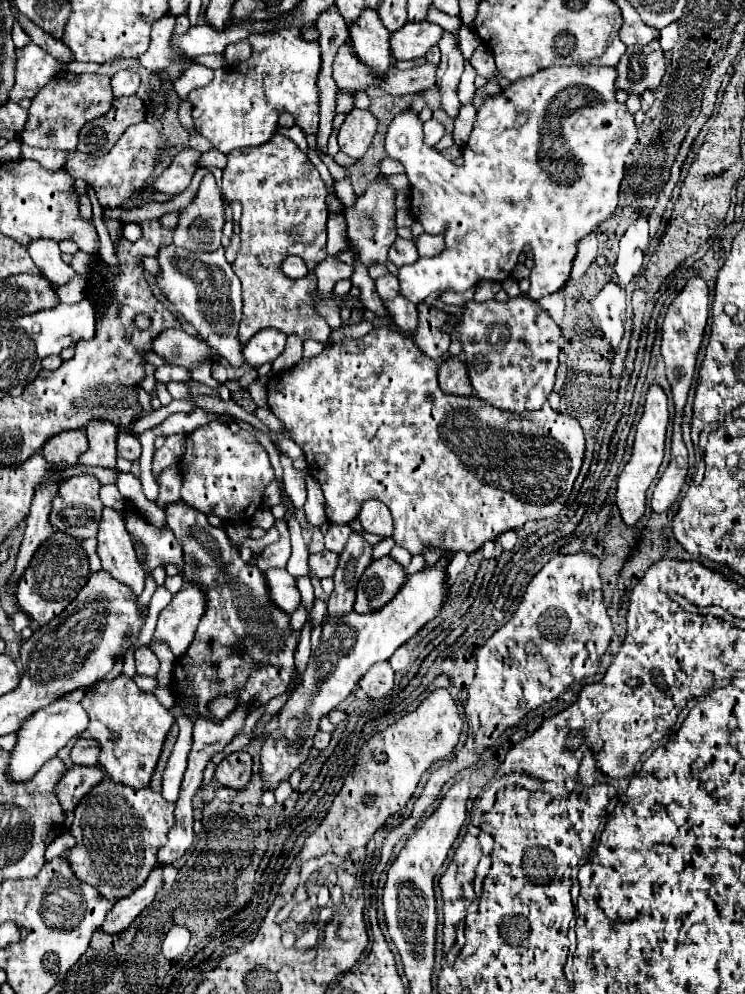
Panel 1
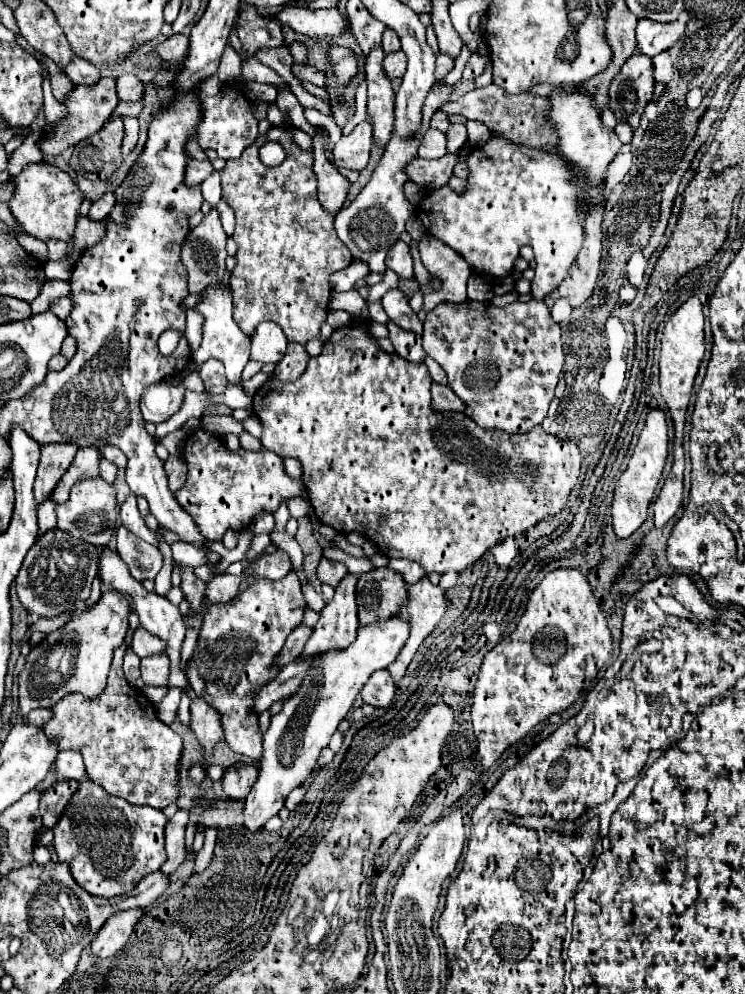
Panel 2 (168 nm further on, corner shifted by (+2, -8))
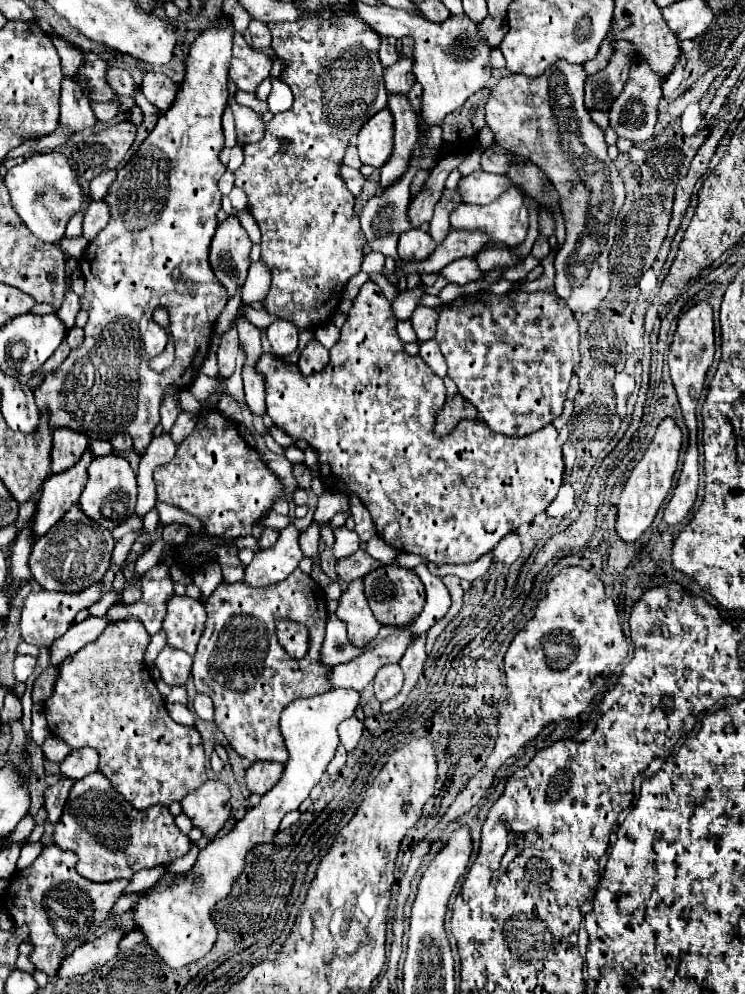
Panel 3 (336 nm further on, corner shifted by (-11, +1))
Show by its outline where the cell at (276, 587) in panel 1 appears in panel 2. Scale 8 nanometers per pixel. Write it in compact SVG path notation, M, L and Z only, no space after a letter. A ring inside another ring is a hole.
M183 566L181 588L189 606L203 616L203 628L199 628L195 652L185 676L195 694L221 716L227 746L235 754L257 762L263 754L263 736L259 732L259 714L253 710L253 700L257 692L279 674L281 668L273 666L273 660L279 656L291 630L303 622L307 604L301 594L301 582L295 572L277 582L257 580L235 600L207 610L201 610L207 582L197 580L189 566Z

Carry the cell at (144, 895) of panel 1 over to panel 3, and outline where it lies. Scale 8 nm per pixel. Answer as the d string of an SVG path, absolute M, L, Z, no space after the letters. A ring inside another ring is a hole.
M116 927L116 929L110 929L108 933L104 933L102 937L80 945L72 953L72 959L68 959L68 963L64 963L64 967L60 967L58 977L74 977L78 973L82 975L82 973L102 967L104 963L108 963L110 959L114 959L118 955L122 937L124 937L122 929Z

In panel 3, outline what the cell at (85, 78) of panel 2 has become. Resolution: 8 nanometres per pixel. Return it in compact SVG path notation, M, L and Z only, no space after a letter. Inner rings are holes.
M108 67L106 71L106 83L118 93L118 95L132 95L132 91L136 89L130 73L126 69L120 67Z

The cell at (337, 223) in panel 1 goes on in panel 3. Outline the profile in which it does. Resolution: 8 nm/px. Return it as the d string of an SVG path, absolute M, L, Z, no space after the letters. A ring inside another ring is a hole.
M340 165L340 177L344 179L346 187L350 189L350 193L356 197L360 195L362 191L362 185L364 185L364 175L358 171L358 169L352 169L352 167L346 167L346 165Z

